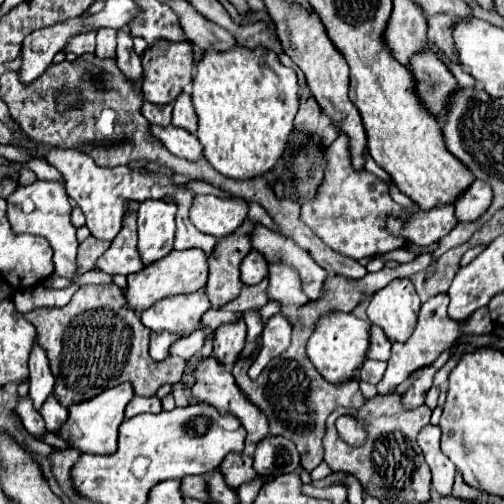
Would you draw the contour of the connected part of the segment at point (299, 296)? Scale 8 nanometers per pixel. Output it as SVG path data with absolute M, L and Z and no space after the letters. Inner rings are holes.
M270 265L270 299L278 299L282 303L280 313L288 321L296 321L296 309L308 301L302 293L298 273L288 265Z

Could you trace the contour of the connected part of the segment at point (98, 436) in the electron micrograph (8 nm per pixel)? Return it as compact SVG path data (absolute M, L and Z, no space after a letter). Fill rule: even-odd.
M130 383L116 385L112 389L102 391L98 397L92 397L90 401L82 401L78 405L70 405L68 409L68 421L62 425L62 429L56 433L60 439L64 439L70 447L92 453L92 455L110 455L118 447L118 427L124 421L124 409L128 401L132 399L134 391Z

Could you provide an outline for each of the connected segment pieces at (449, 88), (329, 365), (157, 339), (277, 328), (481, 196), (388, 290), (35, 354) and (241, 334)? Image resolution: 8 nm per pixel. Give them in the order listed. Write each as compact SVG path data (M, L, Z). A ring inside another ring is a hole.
M432 51L414 55L410 69L414 73L418 85L416 91L424 107L436 117L444 109L446 97L458 87L458 81Z
M324 313L314 327L310 341L306 345L306 353L318 373L330 383L344 383L354 379L354 371L364 363L368 351L368 333L370 323L366 319L356 317L356 313Z
M152 333L152 337L150 337L150 357L156 359L156 361L166 359L168 349L176 339L178 337L174 337L172 333Z
M280 313L269 319L262 331L262 349L248 371L250 377L258 377L270 359L278 357L282 351L288 349L291 343L291 332L291 326Z
M474 179L474 183L470 183L470 187L458 195L456 199L456 217L458 221L474 221L480 217L480 213L484 213L488 209L492 201L492 189L488 183Z
M406 277L392 279L386 287L378 289L370 297L370 305L366 309L368 321L382 327L388 339L406 341L414 331L420 297L414 289L414 283Z
M34 341L30 351L30 397L34 401L34 407L40 409L40 405L46 401L54 387L54 377L48 367L46 351Z
M242 319L234 323L224 323L214 333L214 357L224 365L232 365L238 359L244 345L246 345L246 323Z

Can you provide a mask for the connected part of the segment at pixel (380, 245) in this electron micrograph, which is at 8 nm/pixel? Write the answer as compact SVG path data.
M338 137L328 149L324 183L320 185L316 199L302 205L300 217L330 249L358 261L404 245L404 239L390 235L386 229L386 217L398 215L400 211L400 205L392 201L388 187L380 177L366 169L362 169L362 173L354 173L354 167L350 165L350 151L346 149L346 137Z

